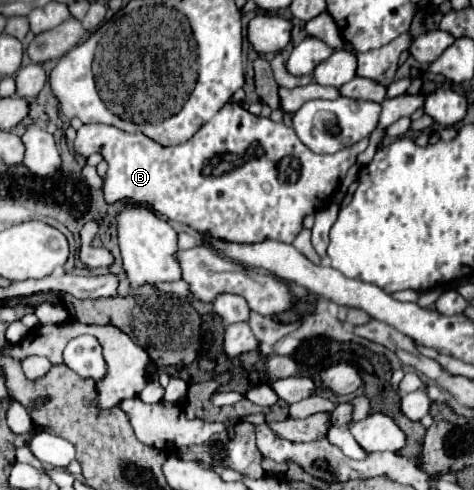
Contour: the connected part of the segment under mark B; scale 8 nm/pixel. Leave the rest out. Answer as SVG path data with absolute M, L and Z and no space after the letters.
M234 101L226 103L194 137L174 147L162 147L142 133L126 133L110 125L82 125L74 139L78 155L88 157L100 153L108 163L102 187L108 203L144 203L170 221L184 223L208 237L234 243L258 243L266 239L292 243L302 231L304 217L316 213L332 199L346 171L366 147L368 139L362 139L334 155L318 155L298 139L292 127L274 123L268 117L252 115Z

